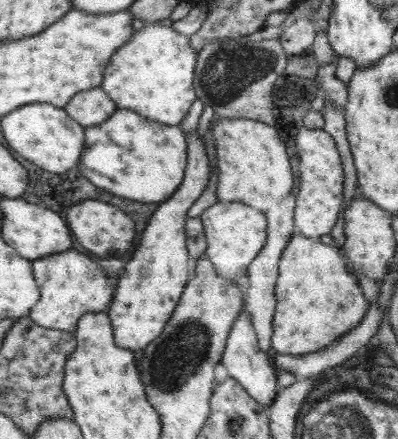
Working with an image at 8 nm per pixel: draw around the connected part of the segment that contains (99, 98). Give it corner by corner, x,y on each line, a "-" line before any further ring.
99,87
75,95
75,99
71,99
71,103
67,103
65,107
65,111
71,111
71,115
75,115
79,123
83,123
83,127
103,123
115,113
116,109
117,104
114,100
109,99
105,91

